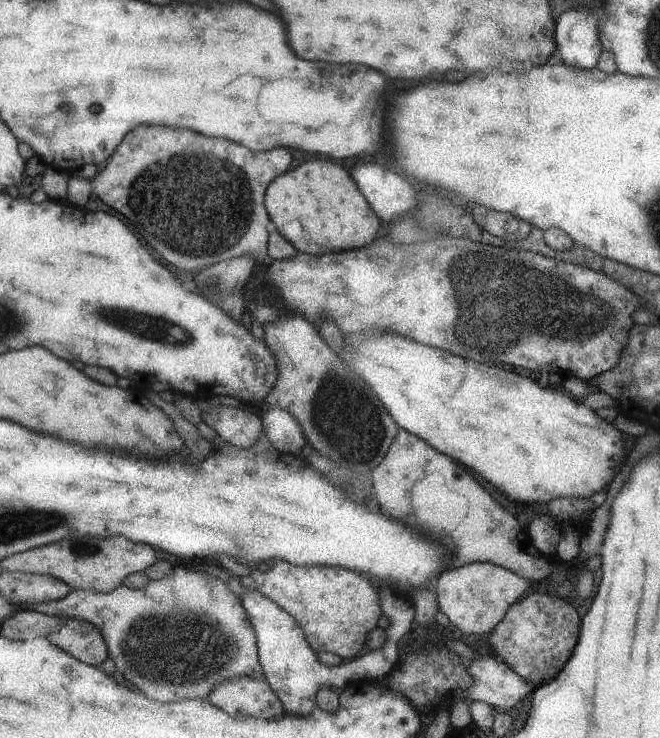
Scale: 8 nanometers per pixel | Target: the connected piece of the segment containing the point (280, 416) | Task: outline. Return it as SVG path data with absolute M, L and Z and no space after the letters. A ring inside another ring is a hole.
M267 406L260 417L267 440L277 450L299 454L306 443L300 423L279 406Z

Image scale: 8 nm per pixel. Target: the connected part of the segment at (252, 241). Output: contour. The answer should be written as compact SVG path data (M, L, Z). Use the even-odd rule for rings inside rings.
M141 124L125 134L115 152L109 157L109 162L97 176L83 178L69 173L65 188L66 203L83 208L89 195L95 194L101 202L113 208L117 214L121 214L129 222L129 226L137 230L137 234L141 230L141 238L145 238L145 242L149 242L149 246L153 246L153 250L157 250L157 254L161 254L165 262L179 270L187 270L189 266L189 272L193 270L195 281L199 270L205 270L207 266L229 258L247 254L256 264L263 264L267 260L265 226L269 218L267 208L263 208L263 190L267 190L272 180L283 174L289 166L291 154L287 148L273 148L267 152L252 151L227 140L207 138L185 129Z

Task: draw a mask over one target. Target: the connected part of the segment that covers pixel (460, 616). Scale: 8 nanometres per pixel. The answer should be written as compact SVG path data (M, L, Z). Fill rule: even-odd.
M475 562L442 571L436 576L432 589L438 610L447 616L450 624L463 634L485 634L504 618L509 606L536 588L529 580L504 567Z

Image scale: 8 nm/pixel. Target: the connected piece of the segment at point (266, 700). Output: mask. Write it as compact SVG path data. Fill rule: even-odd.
M247 676L219 682L207 694L206 701L227 714L255 716L263 720L279 718L283 713L283 703L269 683Z

